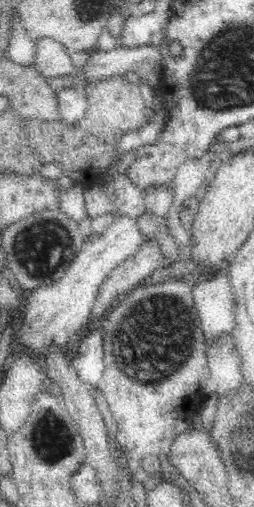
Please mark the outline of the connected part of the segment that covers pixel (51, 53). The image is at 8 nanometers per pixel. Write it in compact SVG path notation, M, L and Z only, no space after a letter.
M42 38L36 42L35 68L47 78L63 78L72 74L75 67L71 55L61 43L52 38Z

